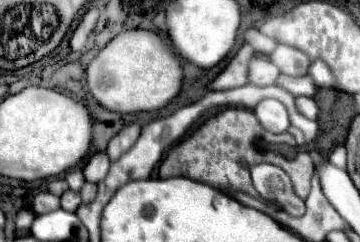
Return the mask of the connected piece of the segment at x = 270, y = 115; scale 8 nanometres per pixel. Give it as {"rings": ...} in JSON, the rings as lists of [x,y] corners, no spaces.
{"rings":[[[265,99],[261,101],[255,109],[253,109],[255,117],[259,119],[259,123],[271,131],[271,133],[285,133],[289,129],[289,115],[285,105],[281,105],[281,101],[277,99]]]}

